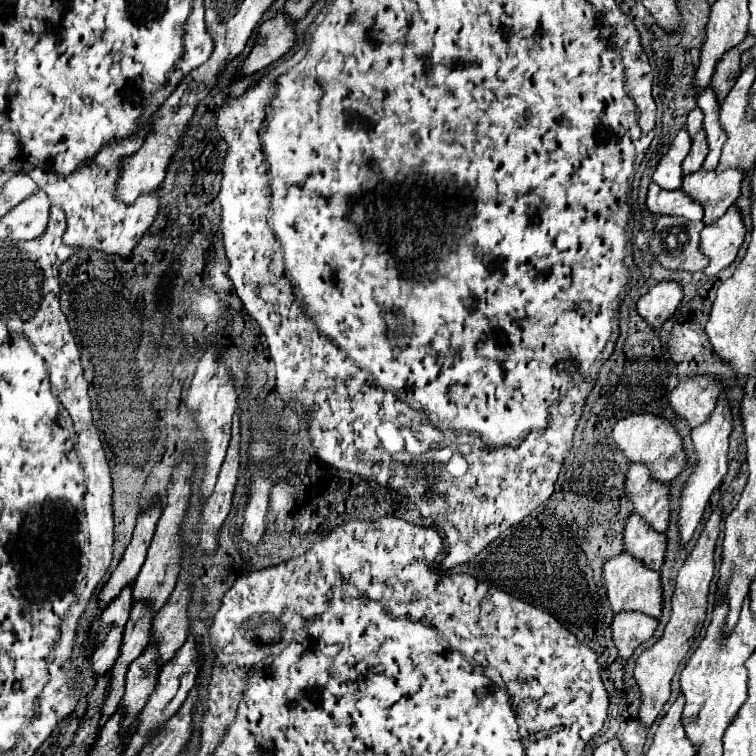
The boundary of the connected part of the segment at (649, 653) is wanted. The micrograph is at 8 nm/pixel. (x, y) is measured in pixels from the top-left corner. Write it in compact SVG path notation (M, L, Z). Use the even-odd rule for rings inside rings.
M721 505L713 509L709 521L705 523L705 529L697 541L697 545L693 547L693 551L687 555L683 567L679 569L679 575L677 575L677 585L675 585L675 593L673 593L673 613L671 613L671 619L663 631L663 637L651 647L647 649L645 653L639 655L637 659L637 667L635 667L635 681L641 689L641 713L639 713L639 719L645 723L645 725L651 725L659 711L663 709L663 705L669 701L669 685L671 685L671 679L679 667L679 663L685 659L687 651L691 649L695 637L699 635L699 629L705 621L705 615L707 615L707 595L709 595L709 585L711 585L711 579L715 575L715 545L717 545L717 539L719 539L719 531L721 531Z

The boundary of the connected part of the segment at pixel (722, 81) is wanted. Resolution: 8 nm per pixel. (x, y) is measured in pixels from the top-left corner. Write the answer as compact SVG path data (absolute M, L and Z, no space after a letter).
M747 35L747 39L739 47L727 51L727 55L723 55L723 59L719 61L719 67L715 69L715 79L711 79L711 87L715 87L719 103L727 97L727 91L731 91L735 79L741 75L739 55L743 55L743 47L751 47L751 35Z

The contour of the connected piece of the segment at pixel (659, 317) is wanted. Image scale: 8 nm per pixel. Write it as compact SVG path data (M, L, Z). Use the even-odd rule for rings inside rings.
M663 281L651 287L637 301L637 311L653 329L659 329L675 313L681 299L683 299L681 285L675 281Z

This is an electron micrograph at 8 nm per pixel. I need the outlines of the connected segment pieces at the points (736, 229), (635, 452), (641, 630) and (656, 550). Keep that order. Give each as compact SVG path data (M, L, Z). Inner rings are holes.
M731 205L719 221L705 225L701 231L701 249L711 259L711 263L703 273L713 277L721 269L729 267L745 241L745 233L747 229L737 205Z
M639 413L621 419L613 427L613 439L617 447L627 455L631 463L643 463L649 467L651 477L659 481L673 481L687 465L687 453L683 449L683 439L675 431L669 419L663 419L655 413Z
M623 611L613 619L613 641L621 659L629 659L639 645L649 641L657 629L657 619L639 611Z
M631 515L623 529L623 543L625 553L631 553L647 567L659 571L665 559L667 549L667 535L657 533L649 523L643 523L643 517Z

